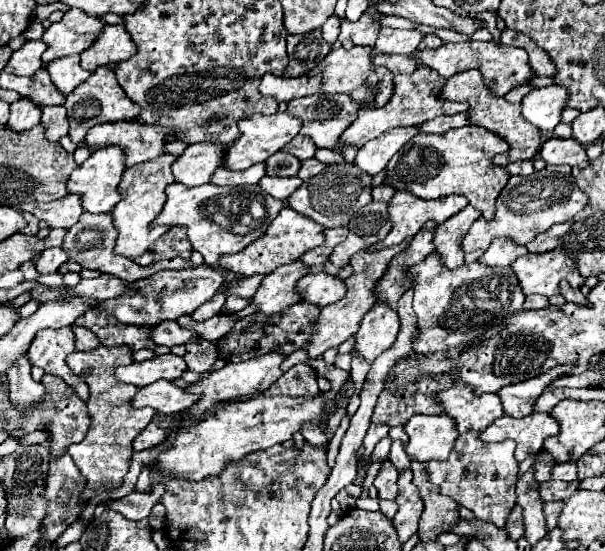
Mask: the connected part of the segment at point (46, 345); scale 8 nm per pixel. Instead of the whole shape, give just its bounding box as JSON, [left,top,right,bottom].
[28,328,90,402]

